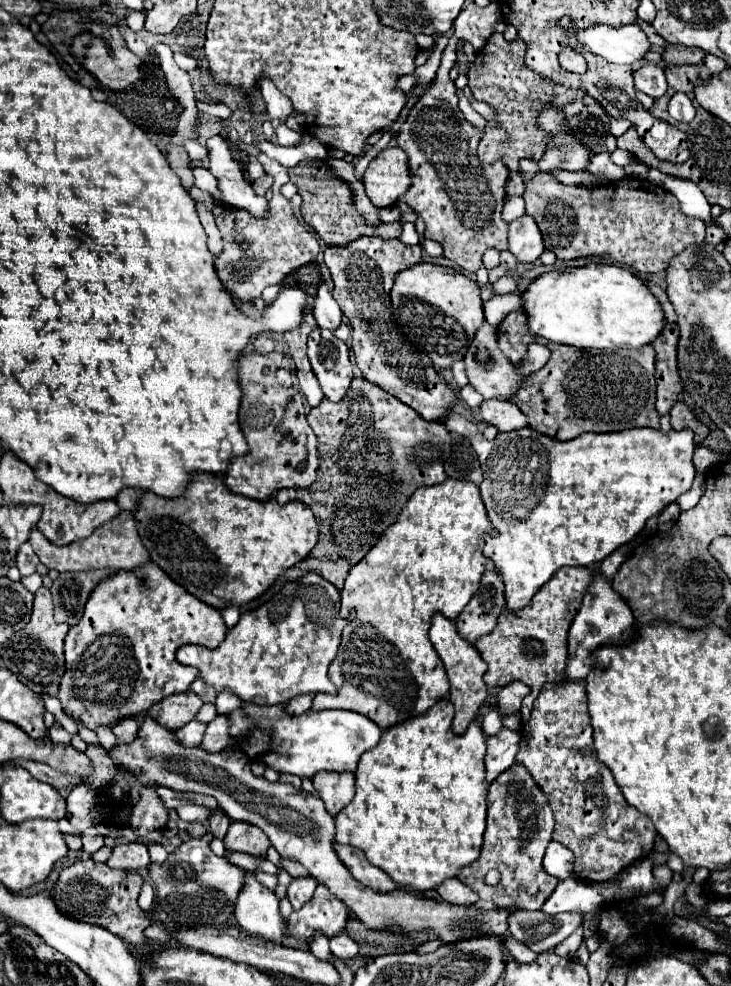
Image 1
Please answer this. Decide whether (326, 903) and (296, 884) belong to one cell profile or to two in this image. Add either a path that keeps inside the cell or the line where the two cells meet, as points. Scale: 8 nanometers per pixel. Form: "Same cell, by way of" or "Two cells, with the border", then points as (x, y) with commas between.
Two cells, with the border (294, 910), (301, 909), (307, 901), (311, 900), (318, 884)

